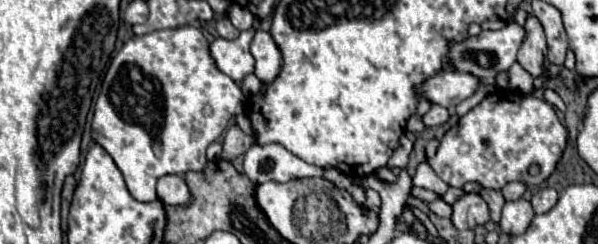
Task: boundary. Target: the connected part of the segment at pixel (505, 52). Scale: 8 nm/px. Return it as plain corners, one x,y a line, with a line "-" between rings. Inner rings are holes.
508,22
500,30
482,30
478,36
470,36
462,42
450,42
448,60
458,72
474,74
480,80
494,80
496,74
508,70
516,62
516,52
524,40
524,28
516,22

